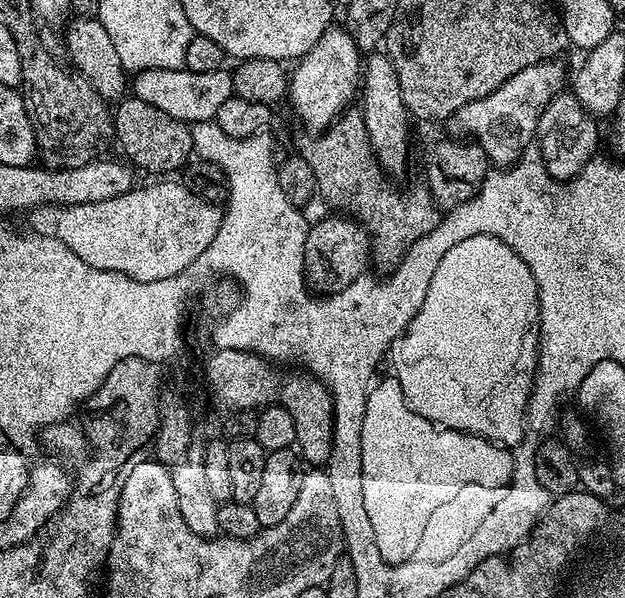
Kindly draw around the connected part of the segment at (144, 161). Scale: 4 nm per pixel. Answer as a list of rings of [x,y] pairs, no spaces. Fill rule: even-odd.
[[[134,95],[121,99],[115,105],[114,140],[115,143],[120,143],[121,150],[125,152],[123,155],[137,169],[140,167],[144,172],[176,174],[194,156],[191,127],[183,124],[178,118],[170,118],[170,114],[162,114],[162,110],[158,110],[158,106],[154,106],[150,102],[142,102]]]

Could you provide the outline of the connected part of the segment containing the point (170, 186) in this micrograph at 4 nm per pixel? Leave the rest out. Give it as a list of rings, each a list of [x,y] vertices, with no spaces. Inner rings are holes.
[[[164,178],[161,184],[148,184],[145,188],[133,187],[132,191],[118,198],[106,198],[106,202],[79,204],[62,208],[58,204],[47,204],[44,208],[31,209],[32,224],[37,233],[53,236],[61,240],[82,262],[94,266],[98,270],[120,272],[138,282],[158,282],[162,278],[174,278],[187,273],[196,260],[214,242],[214,234],[218,234],[221,209],[195,196],[182,182],[172,178]]]

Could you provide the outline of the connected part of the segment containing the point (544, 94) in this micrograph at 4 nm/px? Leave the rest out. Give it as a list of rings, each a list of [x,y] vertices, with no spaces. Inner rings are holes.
[[[559,59],[543,60],[541,64],[518,70],[514,78],[502,82],[502,86],[486,94],[486,98],[478,98],[462,106],[456,115],[451,117],[450,124],[460,131],[457,133],[471,138],[476,147],[487,154],[493,165],[515,164],[529,151],[528,143],[531,145],[537,139],[536,127],[547,104],[560,92],[565,91],[564,68],[560,63]]]

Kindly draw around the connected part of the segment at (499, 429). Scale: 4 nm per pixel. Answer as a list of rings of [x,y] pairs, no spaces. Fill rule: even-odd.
[[[478,234],[474,238],[462,238],[458,246],[453,246],[450,250],[446,250],[446,254],[442,254],[442,262],[436,264],[434,278],[430,278],[430,286],[426,290],[426,298],[418,314],[408,324],[404,335],[393,344],[390,350],[390,360],[392,356],[394,364],[392,374],[402,386],[407,404],[431,424],[441,428],[452,428],[455,432],[469,432],[472,436],[481,436],[491,440],[493,444],[512,450],[525,443],[526,440],[528,399],[532,393],[532,383],[536,377],[536,363],[540,357],[540,328],[541,311],[538,286],[534,282],[534,274],[530,274],[530,266],[526,266],[526,262],[522,262],[522,258],[518,258],[518,254],[514,254],[514,250],[510,250],[510,246],[506,246],[506,242],[498,238],[486,234]]]

